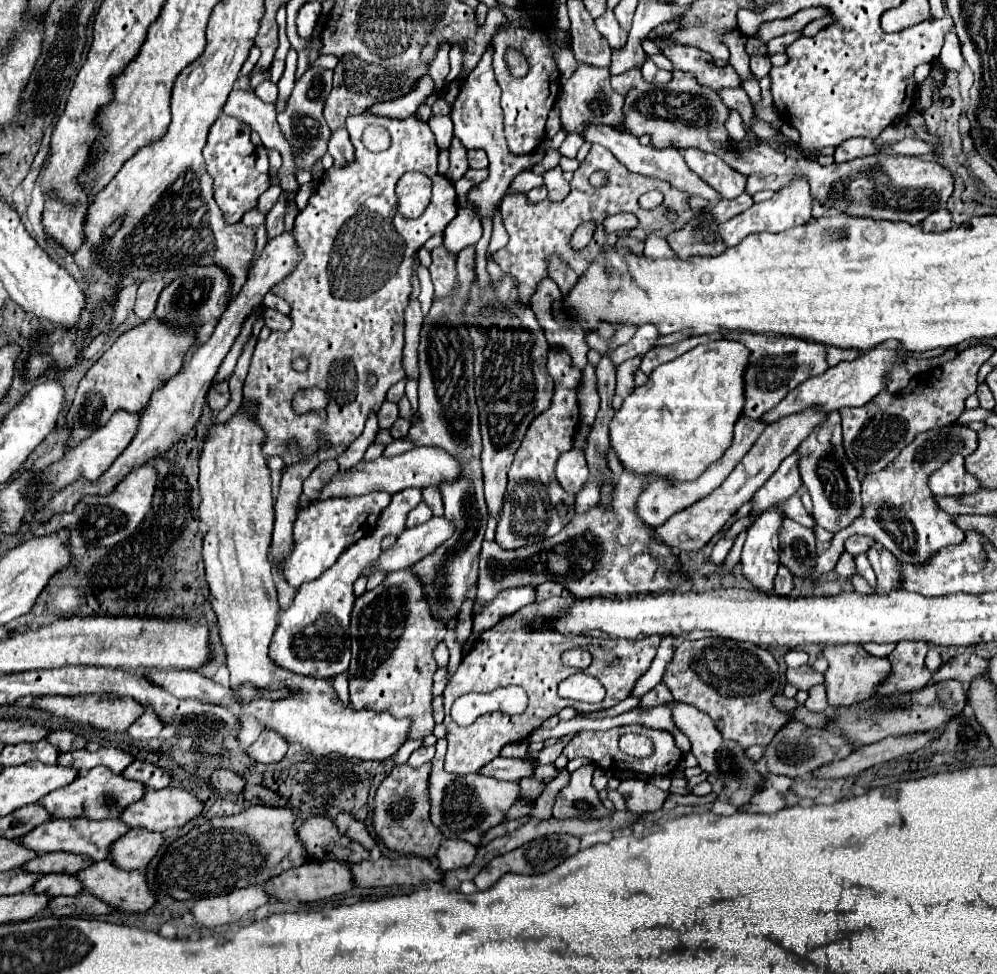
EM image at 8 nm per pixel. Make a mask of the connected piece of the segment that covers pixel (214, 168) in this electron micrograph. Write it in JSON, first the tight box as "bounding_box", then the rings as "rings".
{"bounding_box":[204,114,270,224],"rings":[[[220,114],[208,132],[204,146],[208,174],[214,178],[214,200],[222,216],[230,224],[238,224],[242,216],[258,206],[258,198],[270,188],[270,176],[258,174],[254,168],[254,144],[250,142],[250,126],[234,116]]]}

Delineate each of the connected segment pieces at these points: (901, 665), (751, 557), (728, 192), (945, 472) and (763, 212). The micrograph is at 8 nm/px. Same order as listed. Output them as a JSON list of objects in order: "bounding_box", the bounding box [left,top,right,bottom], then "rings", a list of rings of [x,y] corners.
[{"bounding_box":[878,642,932,696],"rings":[[[898,642],[896,650],[888,656],[892,672],[888,680],[878,686],[878,692],[888,696],[898,692],[914,692],[928,686],[932,682],[932,672],[924,666],[926,652],[926,642]]]},{"bounding_box":[742,506,784,594],"rings":[[[778,506],[766,510],[756,518],[754,526],[748,530],[744,550],[742,550],[742,574],[750,580],[758,592],[772,594],[774,576],[778,568],[778,532],[782,526],[784,514]]]},{"bounding_box":[684,148,746,198],"rings":[[[688,148],[684,152],[684,158],[688,168],[696,172],[706,184],[710,184],[722,198],[738,198],[744,192],[746,178],[716,154]]]},{"bounding_box":[928,454,980,496],"rings":[[[954,454],[928,478],[928,486],[936,496],[962,496],[980,490],[978,480],[966,472],[964,458]]]},{"bounding_box":[720,176,812,244],"rings":[[[794,176],[786,186],[782,186],[770,200],[752,204],[746,212],[730,218],[728,222],[720,224],[720,234],[726,244],[740,244],[748,234],[768,230],[768,232],[784,232],[788,228],[800,226],[810,222],[812,218],[812,196],[810,196],[810,186],[806,176]]]}]

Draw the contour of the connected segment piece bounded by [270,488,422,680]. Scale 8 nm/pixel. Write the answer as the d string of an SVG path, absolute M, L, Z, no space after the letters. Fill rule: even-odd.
M410 488L394 494L390 506L380 516L374 534L368 534L366 538L354 542L354 546L342 552L338 562L330 570L326 570L318 580L306 582L296 590L294 602L280 612L278 626L270 642L270 658L274 658L278 666L300 676L324 678L324 680L348 670L350 664L348 620L350 620L350 610L354 608L352 586L358 574L364 570L364 566L370 566L380 556L382 538L386 534L394 534L394 536L402 534L408 512L414 506L418 506L420 500L422 500L422 490L418 488Z

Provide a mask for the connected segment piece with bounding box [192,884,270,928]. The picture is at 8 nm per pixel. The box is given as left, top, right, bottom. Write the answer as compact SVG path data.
M258 884L258 886L234 890L234 892L224 894L224 896L204 898L192 908L192 914L194 914L196 922L200 926L206 926L206 928L236 922L244 914L270 902L270 896L264 890L266 888L262 884Z

